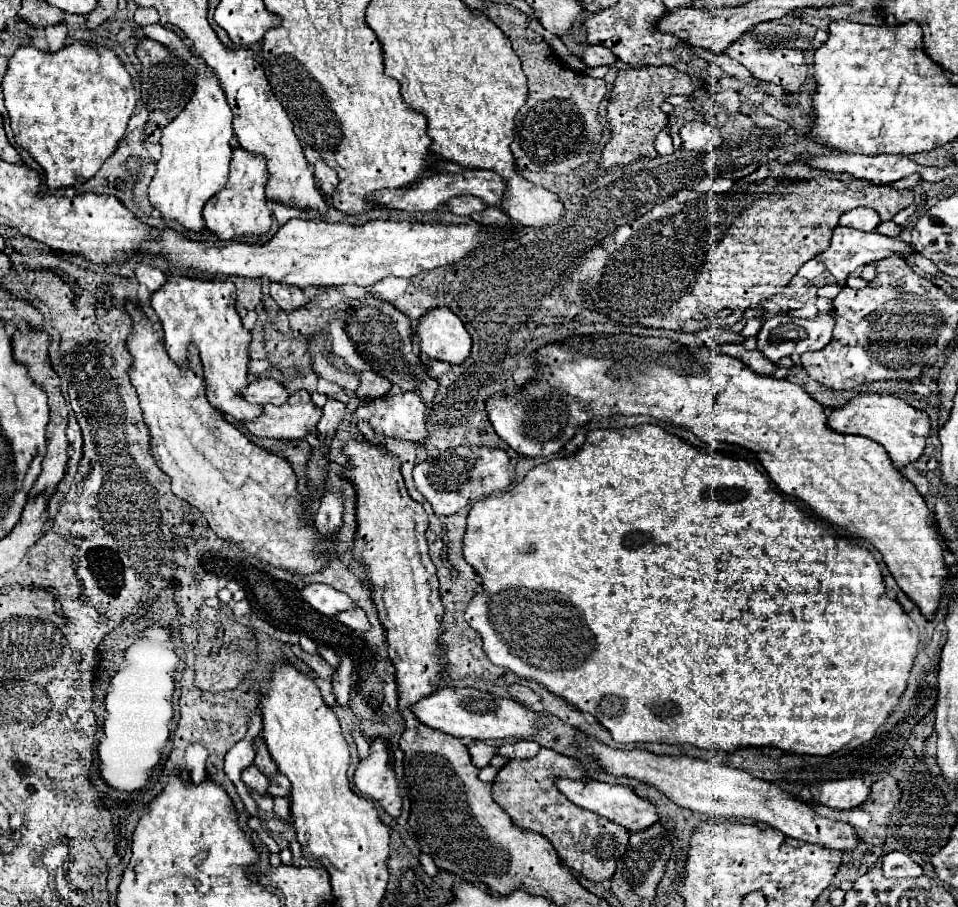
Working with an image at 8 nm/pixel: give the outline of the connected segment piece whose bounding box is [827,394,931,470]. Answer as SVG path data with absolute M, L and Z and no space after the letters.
M883 394L855 396L847 400L843 406L829 410L827 426L839 434L857 434L875 440L889 452L889 458L897 470L915 462L921 456L931 430L929 416L925 412L911 408L907 402L895 396L883 396Z

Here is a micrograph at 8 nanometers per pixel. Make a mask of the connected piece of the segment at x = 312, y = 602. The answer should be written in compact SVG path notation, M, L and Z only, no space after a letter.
M307 584L303 590L299 590L299 596L311 608L315 608L317 612L321 612L325 616L335 616L337 612L357 608L355 602L347 594L335 590L327 584Z

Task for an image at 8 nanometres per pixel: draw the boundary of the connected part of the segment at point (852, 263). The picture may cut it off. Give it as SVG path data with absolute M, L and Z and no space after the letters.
M835 226L831 236L830 247L816 258L825 265L826 269L836 278L841 286L845 286L848 276L859 266L865 266L873 260L881 260L885 256L913 256L915 252L901 240L877 234L877 232L859 232L845 226Z

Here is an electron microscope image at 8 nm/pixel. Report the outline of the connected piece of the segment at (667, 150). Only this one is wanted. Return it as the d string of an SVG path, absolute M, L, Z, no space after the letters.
M665 130L659 132L659 136L657 136L657 140L655 140L655 149L660 155L667 155L674 152L669 132L665 132Z

